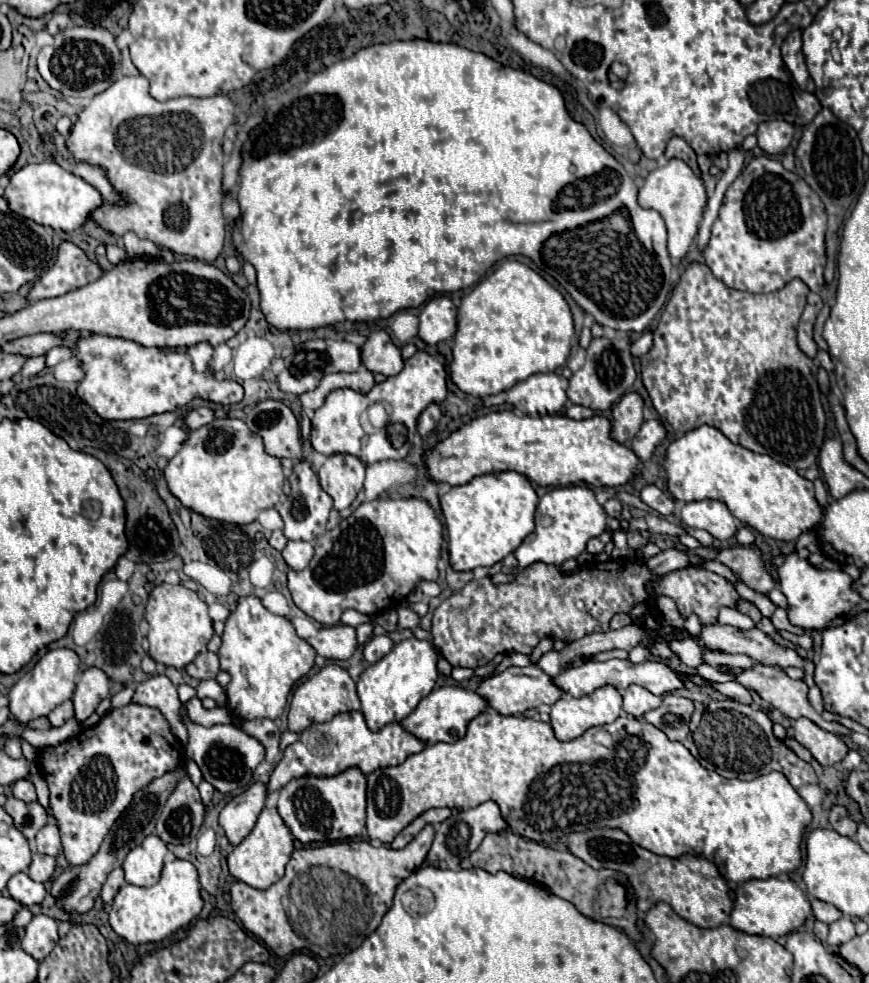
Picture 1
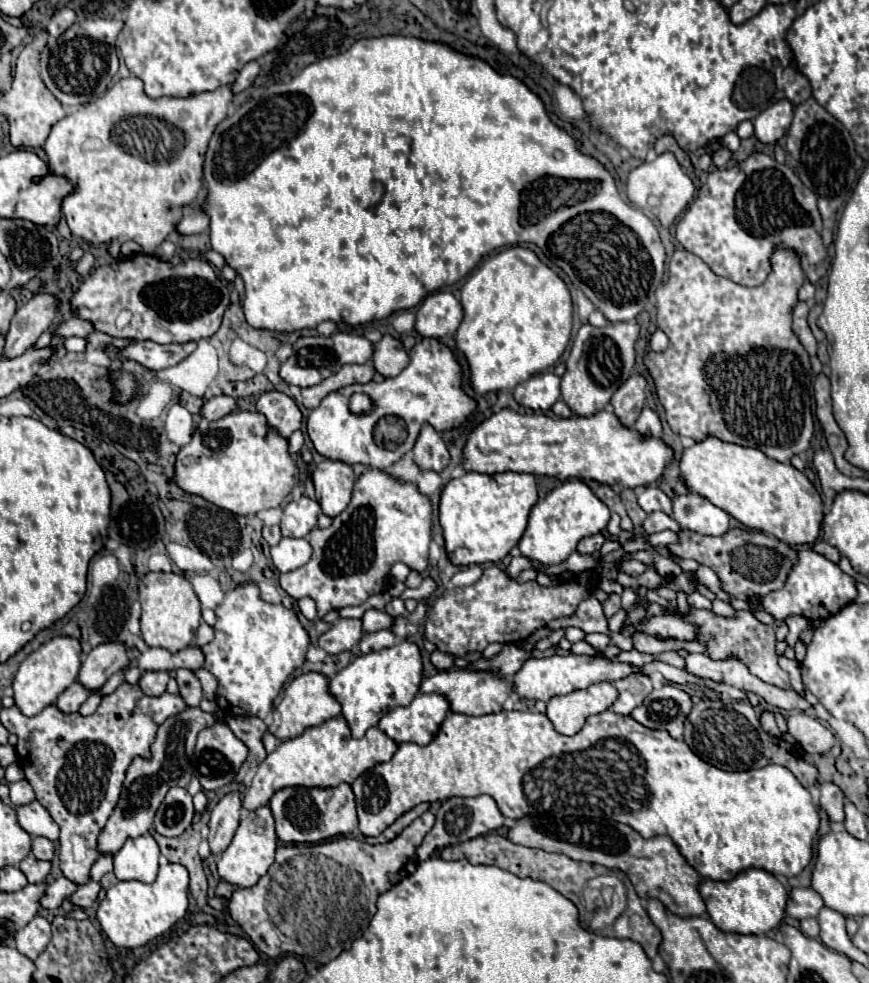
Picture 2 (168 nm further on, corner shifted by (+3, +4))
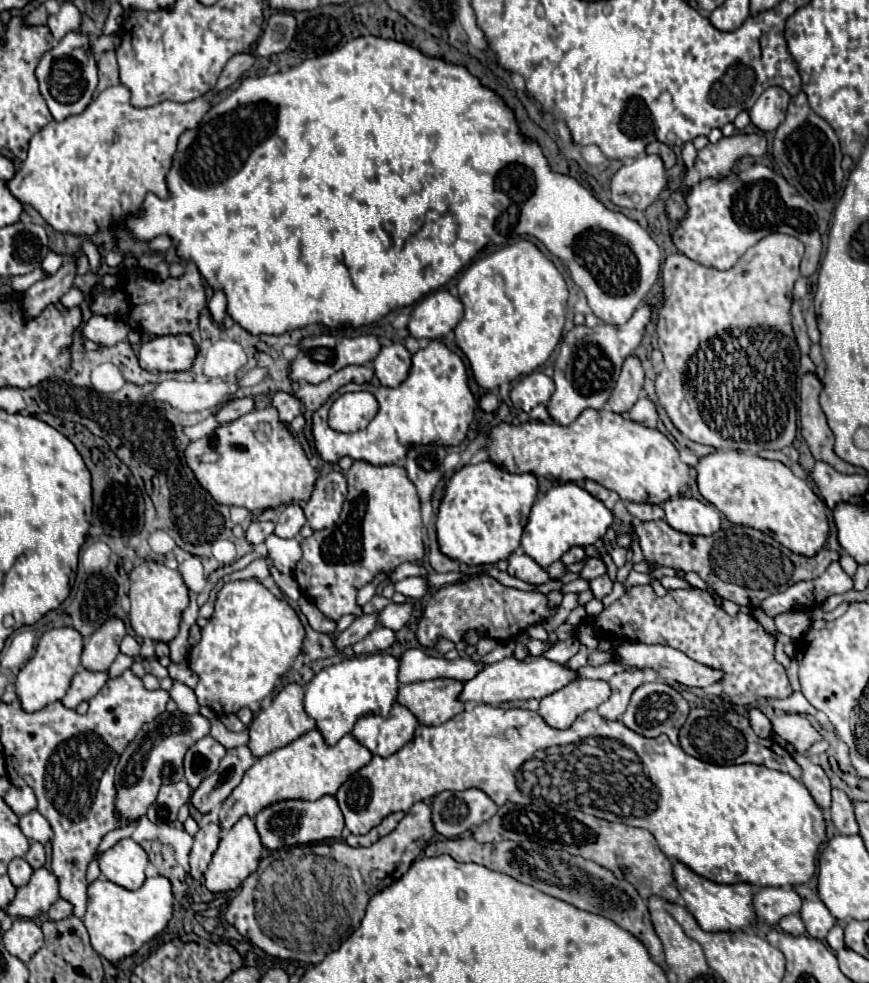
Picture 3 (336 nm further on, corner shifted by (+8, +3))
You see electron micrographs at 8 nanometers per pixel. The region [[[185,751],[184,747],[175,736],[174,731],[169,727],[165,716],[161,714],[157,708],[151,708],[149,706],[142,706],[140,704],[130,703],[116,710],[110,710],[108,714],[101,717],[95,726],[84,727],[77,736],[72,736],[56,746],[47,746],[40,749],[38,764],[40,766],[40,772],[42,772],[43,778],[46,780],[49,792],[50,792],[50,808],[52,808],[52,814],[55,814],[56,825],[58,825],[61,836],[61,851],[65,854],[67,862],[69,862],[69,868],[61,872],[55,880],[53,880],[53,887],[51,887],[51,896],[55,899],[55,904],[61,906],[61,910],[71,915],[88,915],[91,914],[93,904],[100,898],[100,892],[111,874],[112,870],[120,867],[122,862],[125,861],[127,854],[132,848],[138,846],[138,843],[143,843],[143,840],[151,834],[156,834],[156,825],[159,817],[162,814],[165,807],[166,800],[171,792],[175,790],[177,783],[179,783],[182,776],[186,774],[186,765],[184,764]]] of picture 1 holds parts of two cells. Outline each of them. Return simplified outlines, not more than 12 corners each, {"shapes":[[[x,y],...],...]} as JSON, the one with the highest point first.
{"shapes":[[[110,710],[40,749],[67,862],[86,864],[184,747],[161,711]],[[186,774],[151,781],[133,796],[86,864],[51,887],[61,910],[91,914],[112,870],[156,834],[166,800]]]}

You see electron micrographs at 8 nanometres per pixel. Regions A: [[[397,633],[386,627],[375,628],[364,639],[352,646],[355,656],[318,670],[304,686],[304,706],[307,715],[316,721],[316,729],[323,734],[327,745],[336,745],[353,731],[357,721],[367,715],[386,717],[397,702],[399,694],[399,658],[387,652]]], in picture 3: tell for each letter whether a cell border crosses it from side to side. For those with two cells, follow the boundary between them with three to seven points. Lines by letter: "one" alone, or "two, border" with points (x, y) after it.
A: two, border (386, 651), (370, 654), (355, 656)

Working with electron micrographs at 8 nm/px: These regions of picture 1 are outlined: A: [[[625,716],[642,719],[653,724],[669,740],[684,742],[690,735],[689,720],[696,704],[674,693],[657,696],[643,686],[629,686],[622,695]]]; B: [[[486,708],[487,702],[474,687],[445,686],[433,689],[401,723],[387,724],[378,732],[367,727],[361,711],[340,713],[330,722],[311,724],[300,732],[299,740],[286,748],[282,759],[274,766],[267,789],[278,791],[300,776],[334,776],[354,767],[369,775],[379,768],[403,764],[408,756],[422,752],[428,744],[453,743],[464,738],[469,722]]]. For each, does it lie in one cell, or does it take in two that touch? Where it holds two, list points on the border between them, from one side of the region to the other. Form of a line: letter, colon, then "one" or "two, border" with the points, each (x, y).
A: two, border (662, 696), (660, 704), (647, 711), (642, 718)
B: two, border (399, 723), (416, 735), (425, 745)

